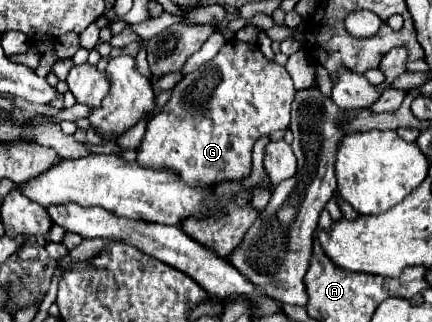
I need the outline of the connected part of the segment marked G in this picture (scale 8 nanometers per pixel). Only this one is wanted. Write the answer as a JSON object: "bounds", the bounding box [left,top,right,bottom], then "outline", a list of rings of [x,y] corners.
{"bounds":[137,38,295,188],"outline":[[[237,38],[225,42],[219,54],[179,80],[169,102],[147,122],[147,132],[137,148],[137,164],[157,170],[173,170],[187,186],[207,188],[225,180],[239,180],[251,174],[251,152],[255,142],[275,130],[287,130],[295,86],[289,72],[263,56],[259,44]]]}

